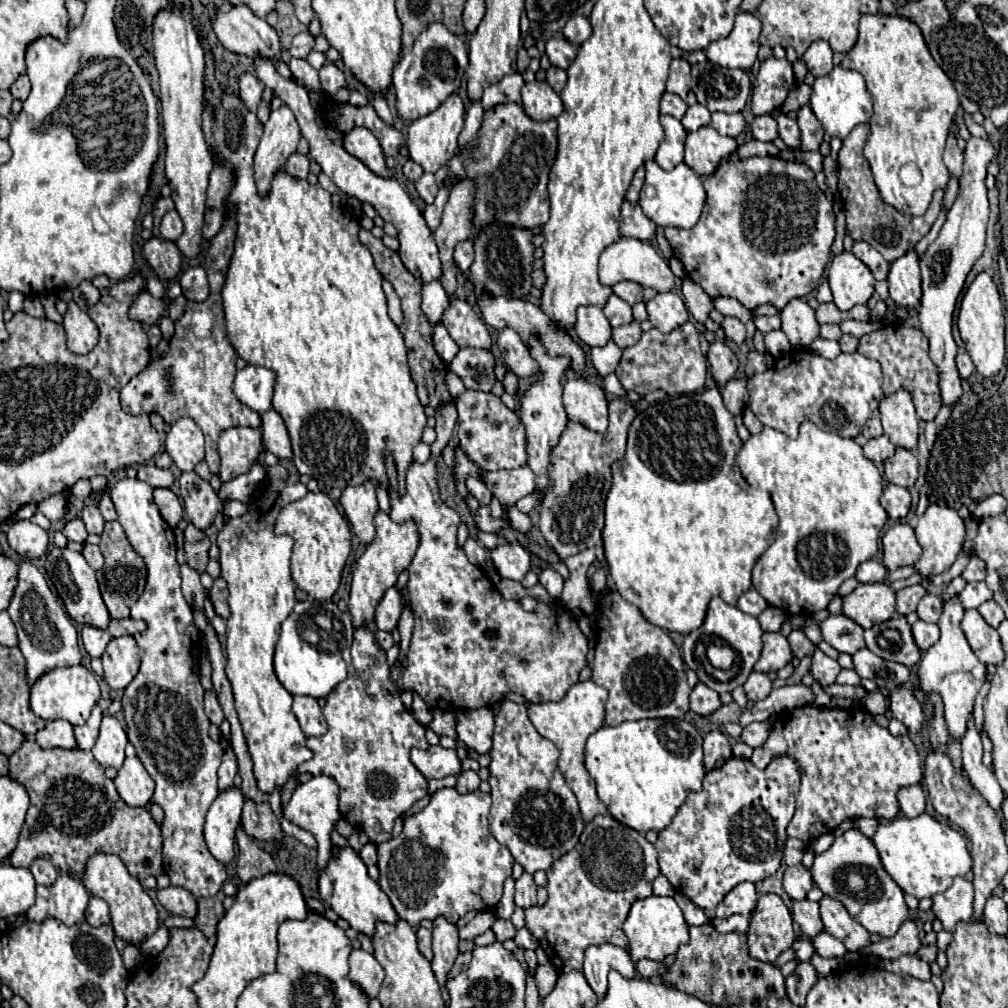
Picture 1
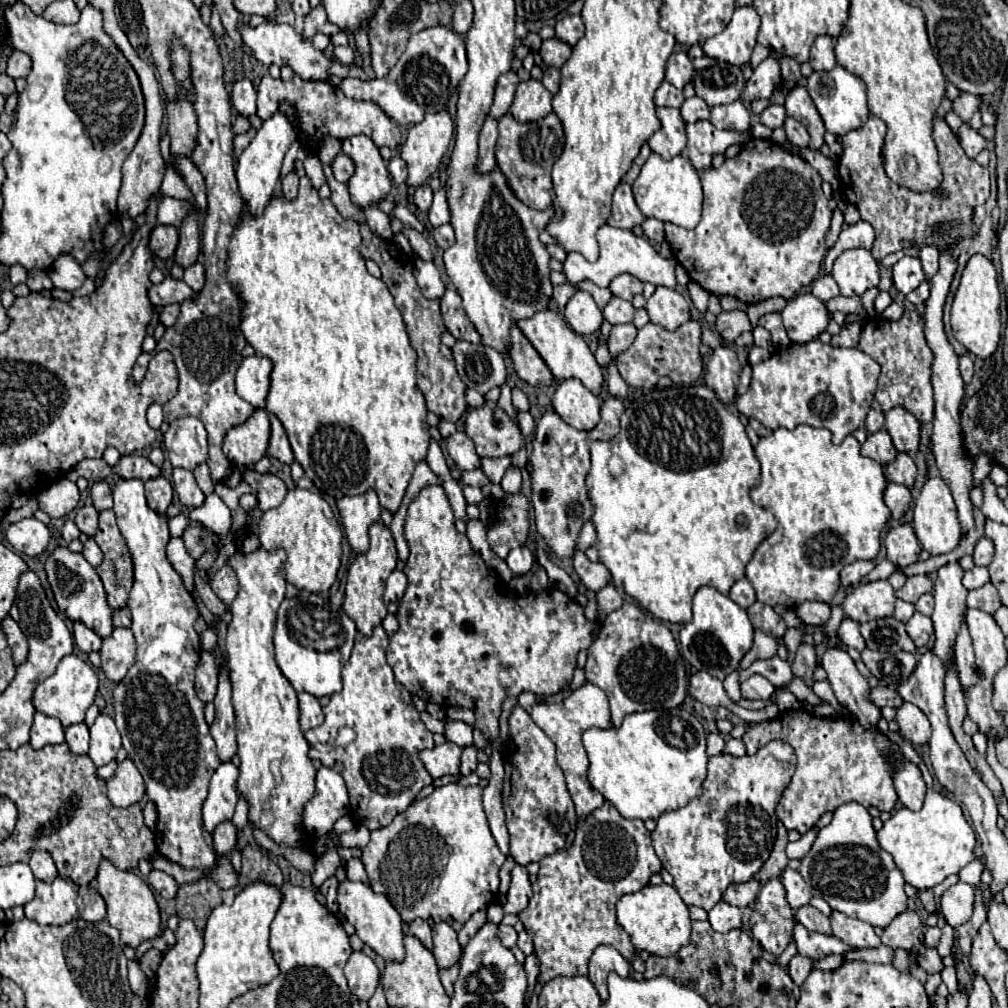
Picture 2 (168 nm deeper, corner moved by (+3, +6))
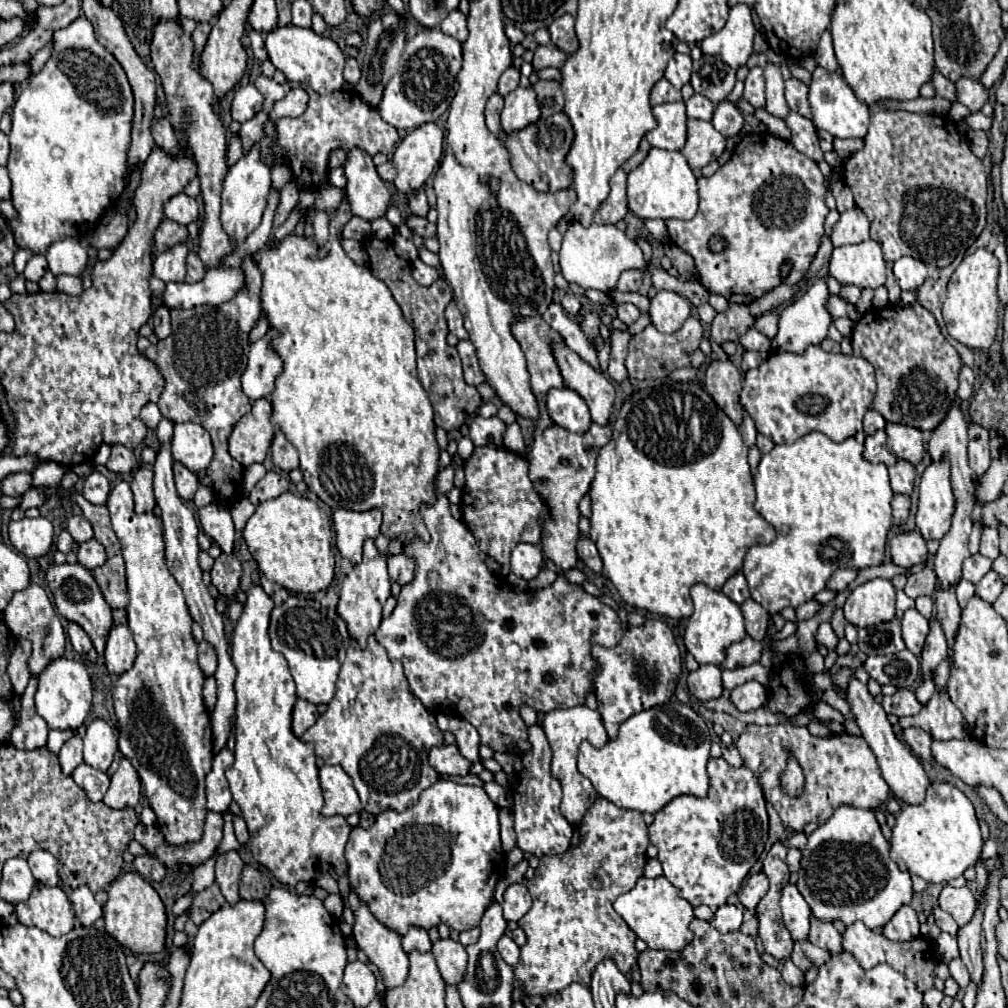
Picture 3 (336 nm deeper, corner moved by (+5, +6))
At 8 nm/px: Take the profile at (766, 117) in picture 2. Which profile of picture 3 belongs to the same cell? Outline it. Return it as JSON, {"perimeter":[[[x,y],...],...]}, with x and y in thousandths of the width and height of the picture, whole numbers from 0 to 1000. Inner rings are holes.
{"perimeter":[[[759,63],[759,81],[761,81],[761,103],[759,109],[771,117],[779,117],[783,113],[783,105],[777,95],[777,75],[771,63]]]}

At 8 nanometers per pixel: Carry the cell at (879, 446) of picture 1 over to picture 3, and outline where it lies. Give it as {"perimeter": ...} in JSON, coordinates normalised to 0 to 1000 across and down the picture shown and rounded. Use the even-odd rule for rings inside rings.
{"perimeter":[[[870,427],[868,431],[860,433],[860,435],[858,435],[856,454],[862,456],[862,458],[866,458],[866,460],[876,458],[876,460],[880,460],[880,462],[886,462],[886,458],[890,458],[890,454],[880,446],[878,438],[880,438],[880,433],[878,433],[876,427]]]}

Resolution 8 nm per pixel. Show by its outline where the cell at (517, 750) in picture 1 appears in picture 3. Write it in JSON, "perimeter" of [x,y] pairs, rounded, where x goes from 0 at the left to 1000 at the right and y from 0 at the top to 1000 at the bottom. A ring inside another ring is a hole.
{"perimeter":[[[535,718],[525,722],[525,738],[527,742],[517,750],[519,764],[515,766],[515,778],[509,782],[509,810],[511,810],[511,827],[513,841],[521,847],[531,847],[533,851],[541,847],[559,847],[568,829],[568,819],[561,813],[555,804],[557,798],[557,776],[547,766],[547,740],[541,732],[541,726]]]}

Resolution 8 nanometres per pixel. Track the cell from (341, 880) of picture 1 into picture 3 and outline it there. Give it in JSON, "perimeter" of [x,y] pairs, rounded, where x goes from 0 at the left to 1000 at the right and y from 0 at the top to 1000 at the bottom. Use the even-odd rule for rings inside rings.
{"perimeter":[[[358,895],[350,907],[350,931],[356,942],[360,942],[364,950],[376,960],[384,980],[396,978],[406,964],[406,952],[400,944],[398,929],[376,915],[362,895]]]}

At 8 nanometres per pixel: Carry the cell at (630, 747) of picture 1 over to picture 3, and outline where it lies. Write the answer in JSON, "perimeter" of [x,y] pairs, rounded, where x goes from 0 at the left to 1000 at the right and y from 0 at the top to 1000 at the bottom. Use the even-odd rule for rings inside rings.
{"perimeter":[[[668,692],[662,698],[638,704],[620,714],[612,732],[604,734],[598,742],[578,736],[574,744],[574,766],[586,774],[594,790],[612,802],[652,808],[676,788],[693,792],[701,788],[703,772],[699,760],[703,738],[705,732],[697,712],[686,700]]]}

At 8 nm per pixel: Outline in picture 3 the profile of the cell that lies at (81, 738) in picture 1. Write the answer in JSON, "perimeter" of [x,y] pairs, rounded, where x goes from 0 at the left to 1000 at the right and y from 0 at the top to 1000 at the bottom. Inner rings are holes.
{"perimeter":[[[72,730],[59,744],[59,756],[64,768],[70,768],[82,756],[82,734],[80,730]]]}

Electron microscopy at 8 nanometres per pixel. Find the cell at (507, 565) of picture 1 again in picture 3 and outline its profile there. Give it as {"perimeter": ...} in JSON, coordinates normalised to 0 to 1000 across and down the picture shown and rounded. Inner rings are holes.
{"perimeter":[[[515,540],[507,548],[507,567],[519,575],[527,575],[539,562],[539,550],[529,540]]]}

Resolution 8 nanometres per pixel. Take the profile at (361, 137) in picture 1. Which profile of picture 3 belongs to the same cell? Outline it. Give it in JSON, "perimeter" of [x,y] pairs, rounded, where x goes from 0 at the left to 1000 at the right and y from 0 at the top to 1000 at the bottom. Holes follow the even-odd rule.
{"perimeter":[[[350,147],[344,151],[344,161],[340,167],[344,175],[342,188],[348,210],[360,218],[380,214],[384,210],[388,192],[374,173],[370,157],[362,149]]]}

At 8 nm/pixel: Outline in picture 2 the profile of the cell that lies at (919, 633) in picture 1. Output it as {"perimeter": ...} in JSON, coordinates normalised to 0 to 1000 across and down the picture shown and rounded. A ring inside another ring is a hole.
{"perimeter":[[[908,607],[904,611],[904,615],[900,617],[900,629],[908,637],[910,643],[920,641],[924,637],[924,633],[926,633],[926,617],[924,617],[924,613]]]}

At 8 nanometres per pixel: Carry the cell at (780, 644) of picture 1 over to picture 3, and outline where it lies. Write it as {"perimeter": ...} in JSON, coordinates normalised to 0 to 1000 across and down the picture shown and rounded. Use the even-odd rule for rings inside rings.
{"perimeter":[[[741,631],[739,635],[723,641],[721,645],[721,653],[715,659],[715,663],[735,663],[735,661],[745,661],[749,657],[753,657],[757,647],[757,639],[747,635],[745,631]]]}

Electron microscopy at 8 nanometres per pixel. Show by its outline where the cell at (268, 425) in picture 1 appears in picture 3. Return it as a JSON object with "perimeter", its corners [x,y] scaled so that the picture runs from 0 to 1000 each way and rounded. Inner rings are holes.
{"perimeter":[[[273,427],[273,435],[269,440],[269,452],[273,462],[277,462],[283,468],[289,468],[291,464],[297,464],[297,454],[293,442],[283,435],[279,427]]]}

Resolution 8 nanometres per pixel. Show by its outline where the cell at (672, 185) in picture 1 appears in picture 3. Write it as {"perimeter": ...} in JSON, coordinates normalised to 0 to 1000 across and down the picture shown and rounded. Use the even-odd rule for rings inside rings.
{"perimeter":[[[646,147],[636,165],[622,175],[622,196],[624,208],[634,216],[654,216],[654,218],[686,218],[693,204],[691,179],[686,171],[682,159],[676,151],[664,151]]]}

